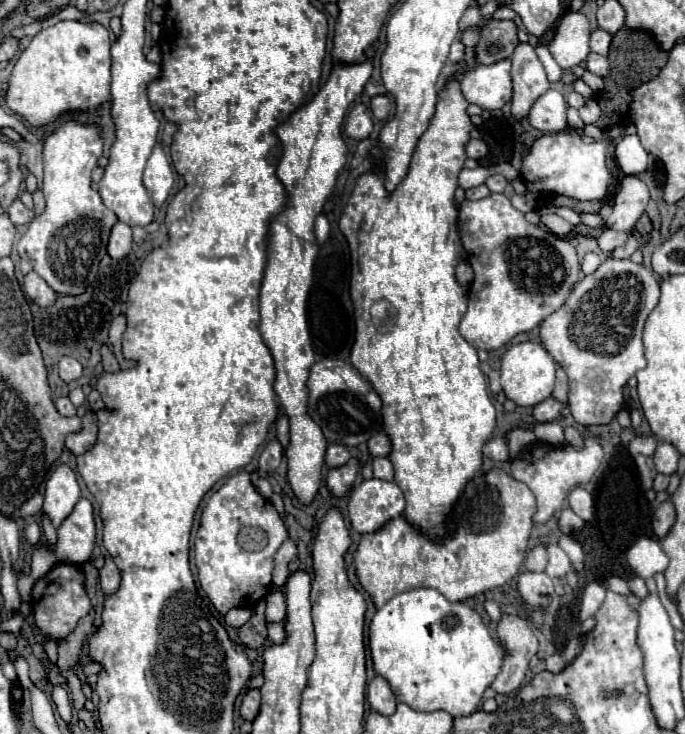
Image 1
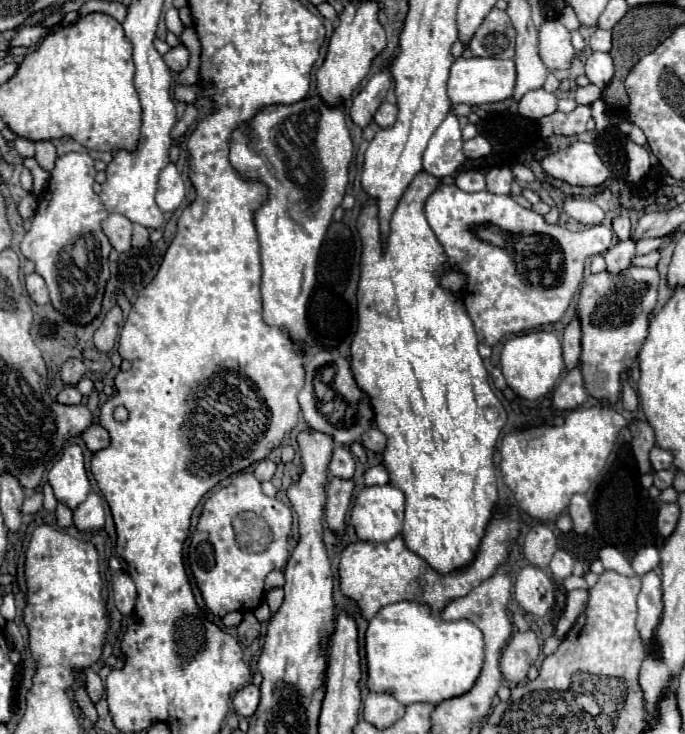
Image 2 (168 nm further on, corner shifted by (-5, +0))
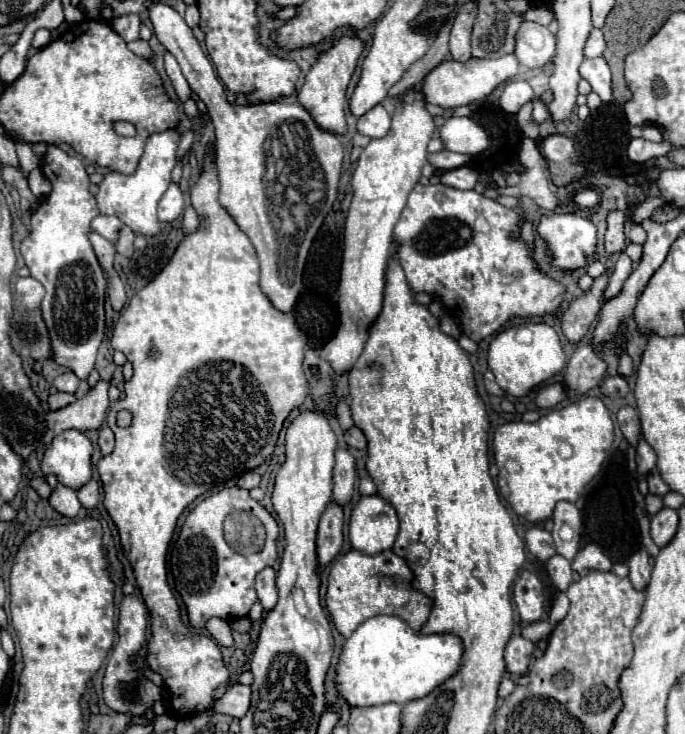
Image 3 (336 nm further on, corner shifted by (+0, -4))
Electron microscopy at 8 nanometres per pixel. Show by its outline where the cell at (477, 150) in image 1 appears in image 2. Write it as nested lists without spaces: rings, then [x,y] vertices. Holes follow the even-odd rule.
[[[478,135],[478,137],[474,137],[474,139],[464,141],[462,151],[464,151],[464,155],[466,155],[468,159],[480,159],[480,157],[486,157],[486,155],[490,153],[490,143],[488,143],[482,135]]]

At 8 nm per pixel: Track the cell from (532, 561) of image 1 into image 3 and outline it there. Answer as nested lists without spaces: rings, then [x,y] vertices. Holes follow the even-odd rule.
[[[541,526],[531,527],[525,533],[525,545],[527,545],[529,553],[543,563],[555,555],[555,545],[551,539],[551,533]]]

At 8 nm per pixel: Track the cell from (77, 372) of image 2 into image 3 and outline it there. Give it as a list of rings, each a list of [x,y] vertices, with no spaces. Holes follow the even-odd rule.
[[[67,371],[67,373],[61,373],[59,377],[55,377],[53,381],[55,389],[57,391],[65,391],[65,393],[75,393],[77,387],[79,387],[79,379],[75,377],[73,371]]]

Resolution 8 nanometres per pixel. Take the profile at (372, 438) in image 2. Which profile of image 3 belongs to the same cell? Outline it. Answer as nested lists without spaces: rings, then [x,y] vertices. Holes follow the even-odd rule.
[[[353,427],[353,429],[349,429],[349,431],[345,433],[345,441],[347,441],[347,445],[353,447],[353,449],[367,449],[367,439],[365,439],[363,431],[357,429],[357,427]]]

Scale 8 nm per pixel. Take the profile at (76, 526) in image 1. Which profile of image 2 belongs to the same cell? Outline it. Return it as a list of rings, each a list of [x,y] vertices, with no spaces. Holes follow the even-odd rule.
[[[90,493],[86,497],[84,503],[80,503],[74,509],[74,525],[80,531],[90,531],[90,533],[98,533],[104,525],[104,507],[100,501],[100,495]]]

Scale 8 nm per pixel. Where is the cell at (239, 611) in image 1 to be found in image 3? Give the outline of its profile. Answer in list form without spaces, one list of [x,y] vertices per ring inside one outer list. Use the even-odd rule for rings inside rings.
[[[209,619],[207,621],[207,631],[217,639],[217,643],[231,647],[233,645],[233,637],[231,637],[231,627],[227,621],[223,619]]]

